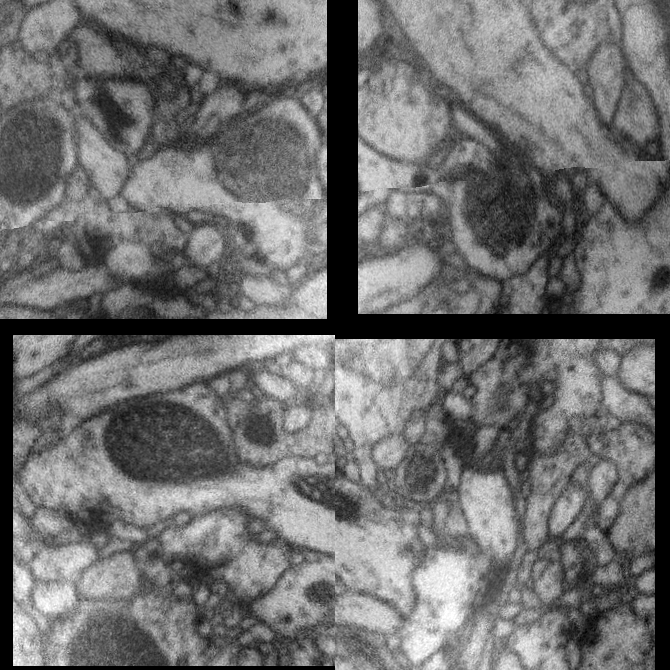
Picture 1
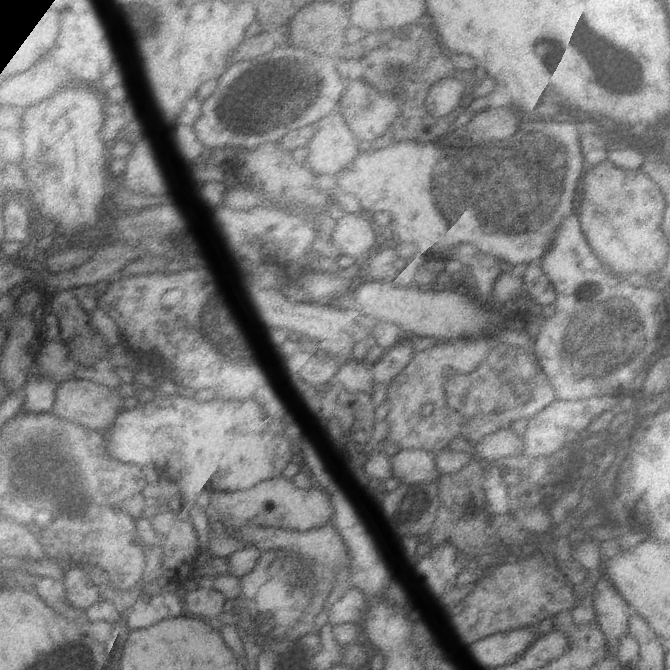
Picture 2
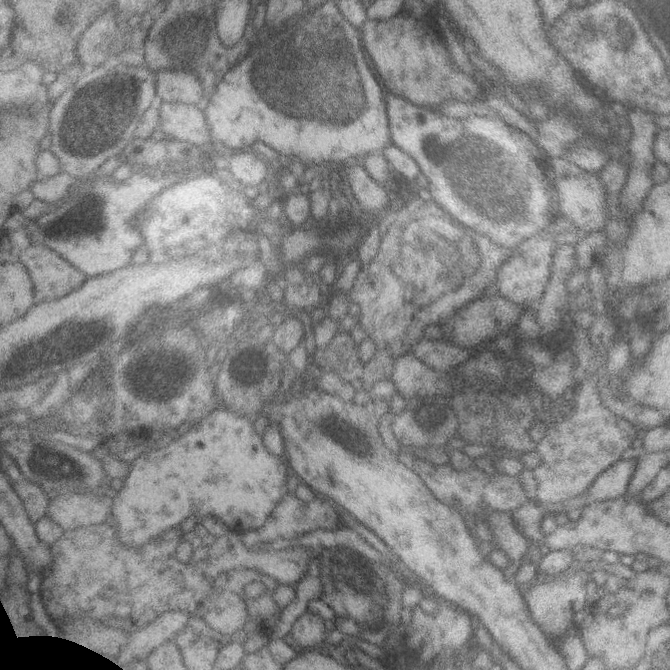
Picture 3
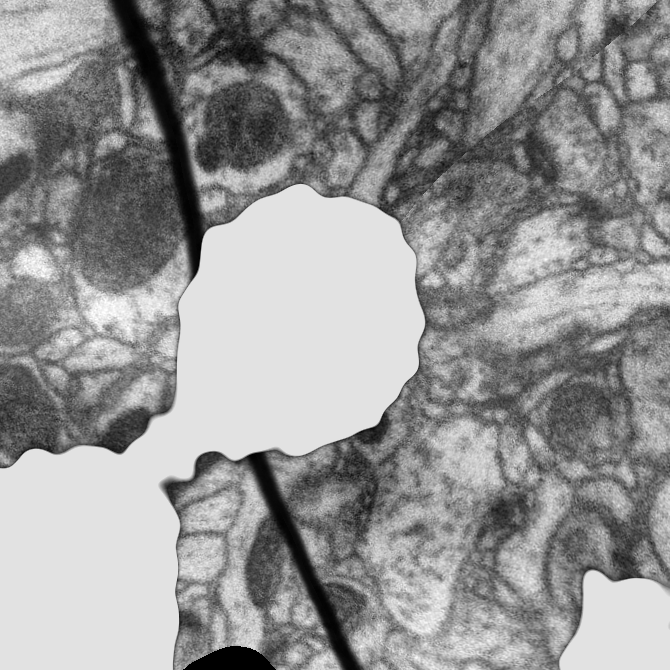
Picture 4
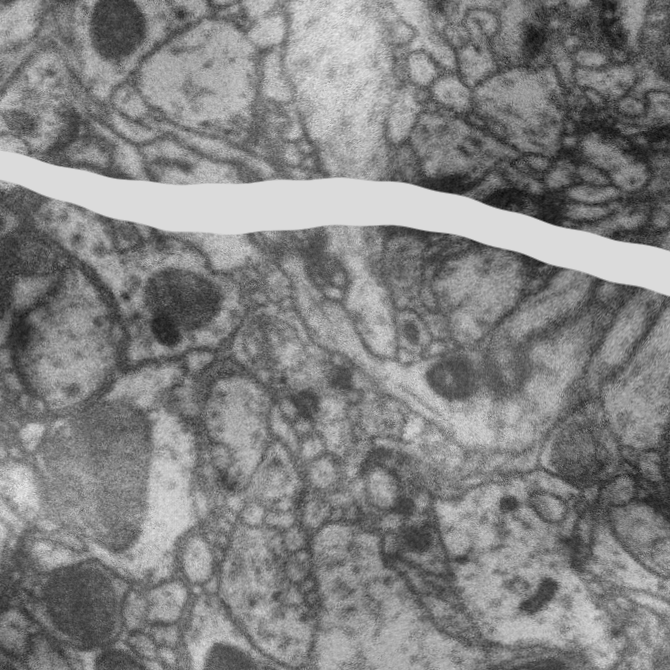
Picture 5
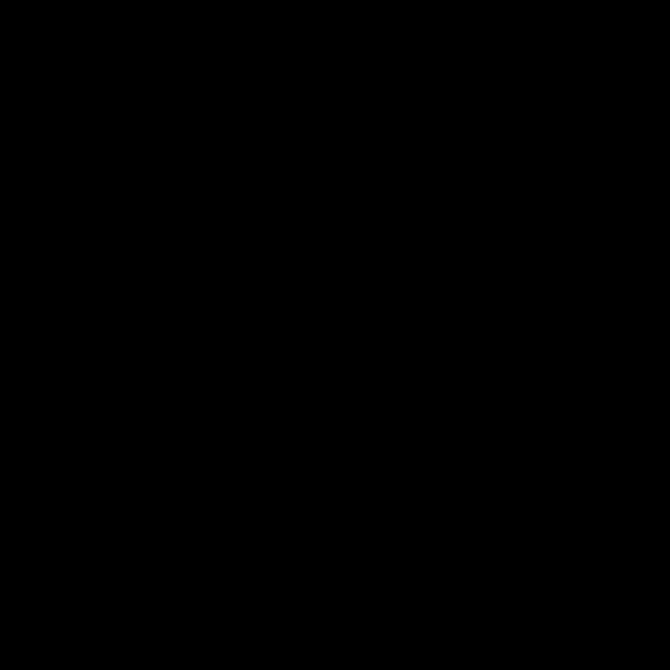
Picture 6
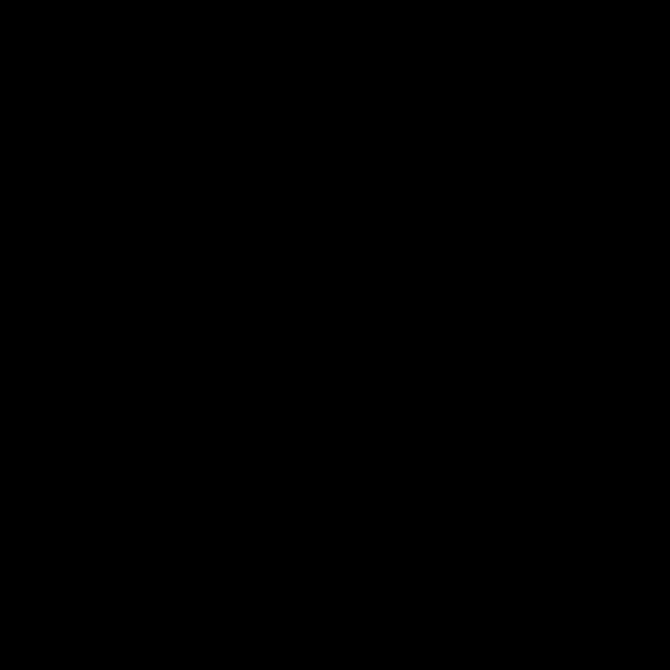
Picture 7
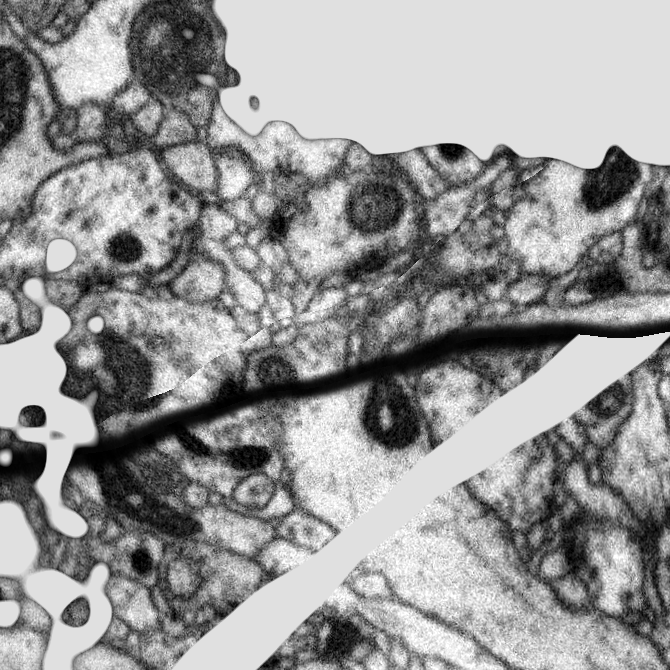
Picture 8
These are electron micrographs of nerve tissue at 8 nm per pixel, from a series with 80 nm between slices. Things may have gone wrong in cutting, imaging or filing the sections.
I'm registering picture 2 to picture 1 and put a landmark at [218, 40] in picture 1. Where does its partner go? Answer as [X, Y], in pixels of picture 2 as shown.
[520, 73]

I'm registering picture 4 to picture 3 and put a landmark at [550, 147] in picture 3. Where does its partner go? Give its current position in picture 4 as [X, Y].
[242, 40]

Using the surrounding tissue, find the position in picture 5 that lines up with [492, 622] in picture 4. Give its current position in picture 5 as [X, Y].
[637, 609]

